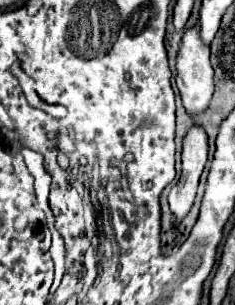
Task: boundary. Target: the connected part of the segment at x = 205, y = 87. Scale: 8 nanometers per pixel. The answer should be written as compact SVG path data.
M199 26L185 30L177 54L177 88L181 102L191 118L205 112L213 96L213 68L209 48L199 38Z

